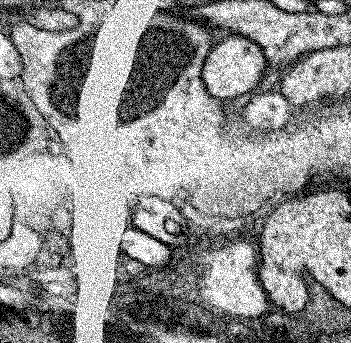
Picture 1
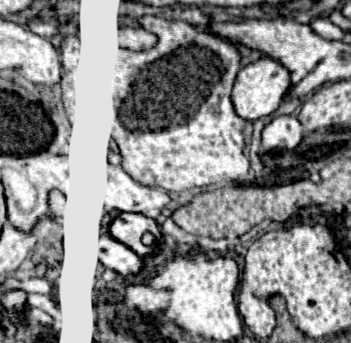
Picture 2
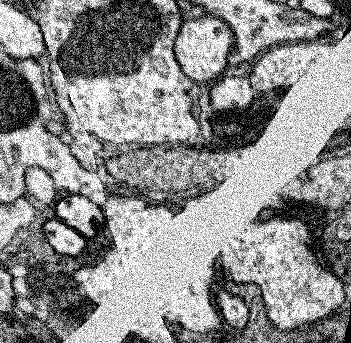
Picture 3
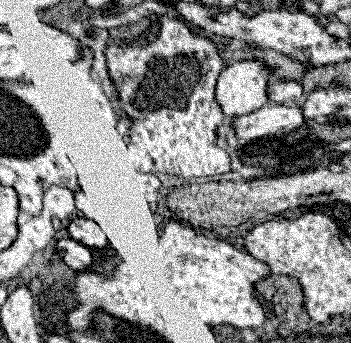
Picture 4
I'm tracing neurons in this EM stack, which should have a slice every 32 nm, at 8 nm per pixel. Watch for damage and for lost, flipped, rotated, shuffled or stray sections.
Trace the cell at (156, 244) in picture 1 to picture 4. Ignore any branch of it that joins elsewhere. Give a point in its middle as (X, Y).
(78, 257)

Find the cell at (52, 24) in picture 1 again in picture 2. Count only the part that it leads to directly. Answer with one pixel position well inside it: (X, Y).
(134, 39)

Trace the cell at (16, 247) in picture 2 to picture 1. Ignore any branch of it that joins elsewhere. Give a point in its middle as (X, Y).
(19, 251)

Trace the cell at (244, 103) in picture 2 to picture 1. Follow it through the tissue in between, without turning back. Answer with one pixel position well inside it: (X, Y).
(236, 66)

